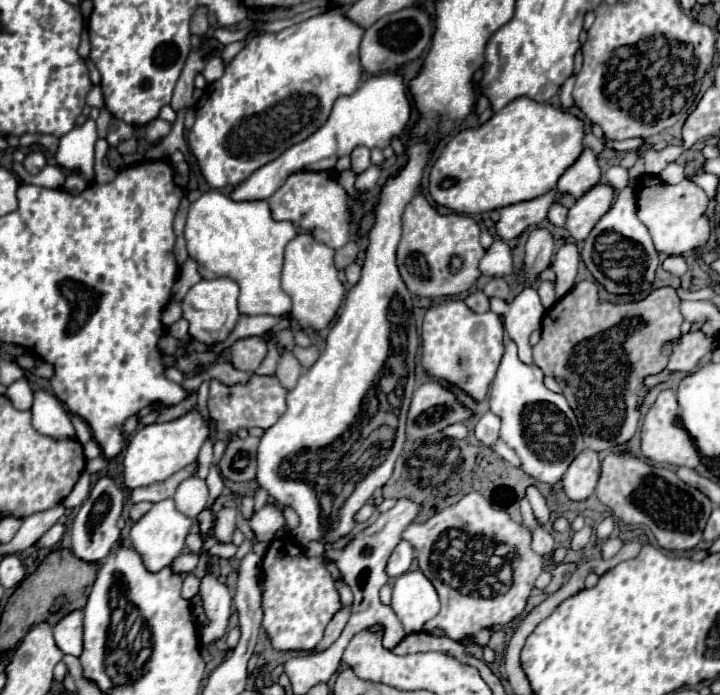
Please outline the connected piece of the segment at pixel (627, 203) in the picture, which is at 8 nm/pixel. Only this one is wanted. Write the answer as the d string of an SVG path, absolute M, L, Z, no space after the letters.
M631 186L621 190L615 198L615 204L609 212L599 220L599 224L587 236L581 258L595 280L609 292L619 296L639 294L633 298L647 296L651 292L651 284L655 282L655 272L659 266L659 254L653 246L647 226L635 214L635 192Z

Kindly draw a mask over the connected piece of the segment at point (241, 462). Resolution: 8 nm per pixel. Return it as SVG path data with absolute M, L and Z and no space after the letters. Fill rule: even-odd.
M247 436L245 440L235 438L227 444L227 450L219 462L219 470L223 478L231 482L249 482L255 478L257 464L255 464L255 454L257 454L259 438Z

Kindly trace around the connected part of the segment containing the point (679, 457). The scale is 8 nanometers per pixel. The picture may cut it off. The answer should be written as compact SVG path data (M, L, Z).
M663 390L655 404L649 408L643 426L641 426L641 452L651 464L667 464L667 466L687 466L697 468L701 464L701 454L689 436L689 432L683 428L681 420L677 418L677 396L673 390Z

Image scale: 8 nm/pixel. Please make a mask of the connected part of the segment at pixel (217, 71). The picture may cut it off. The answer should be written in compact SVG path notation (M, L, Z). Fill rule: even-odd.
M219 56L211 58L203 70L203 78L207 80L207 84L213 84L215 80L219 80L219 76L223 76L223 60Z

